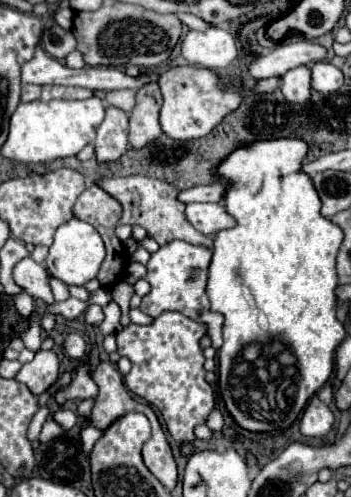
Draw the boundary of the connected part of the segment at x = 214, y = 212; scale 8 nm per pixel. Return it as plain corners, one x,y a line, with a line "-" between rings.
187,203
185,217
197,231
205,235
215,235
217,231
235,225
235,219
227,215
221,203

